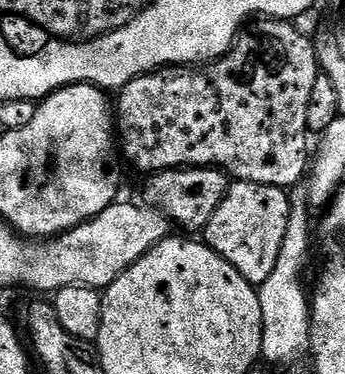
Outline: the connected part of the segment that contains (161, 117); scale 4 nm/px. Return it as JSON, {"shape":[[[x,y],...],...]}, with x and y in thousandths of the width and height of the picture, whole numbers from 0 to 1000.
{"shape":[[[757,45],[722,70],[690,91],[664,139],[635,158],[574,179],[559,174],[470,179],[426,201],[383,211],[362,233],[348,235],[342,254],[351,257],[339,270],[333,265],[333,350],[345,364],[348,412],[365,439],[374,433],[391,455],[420,457],[417,463],[510,457],[519,447],[623,447],[632,457],[649,457],[655,468],[701,489],[748,489],[829,505],[858,503],[887,476],[901,433],[901,382],[896,393],[901,353],[890,334],[890,259],[901,259],[901,238],[913,230],[925,198],[910,107],[896,94],[884,96],[861,67],[823,51]]]}

